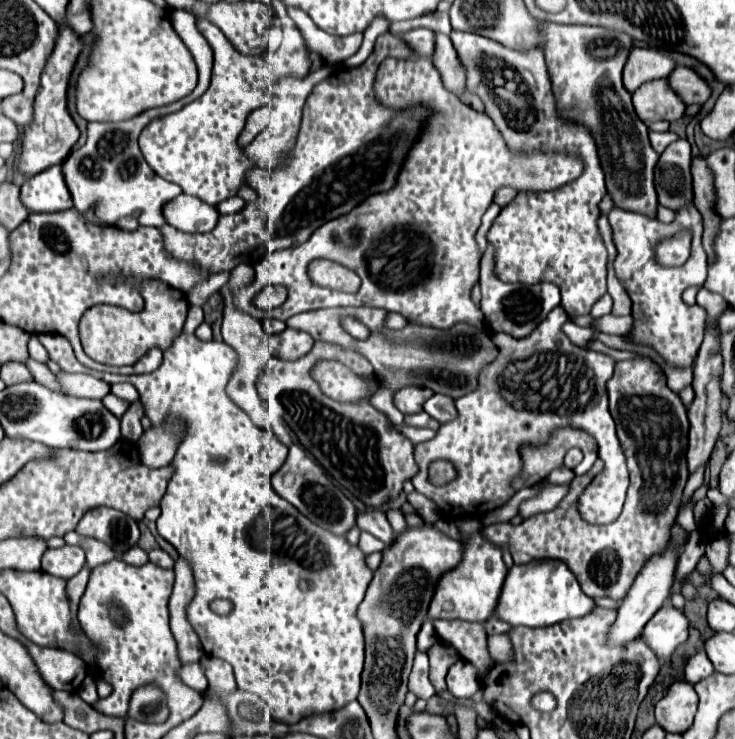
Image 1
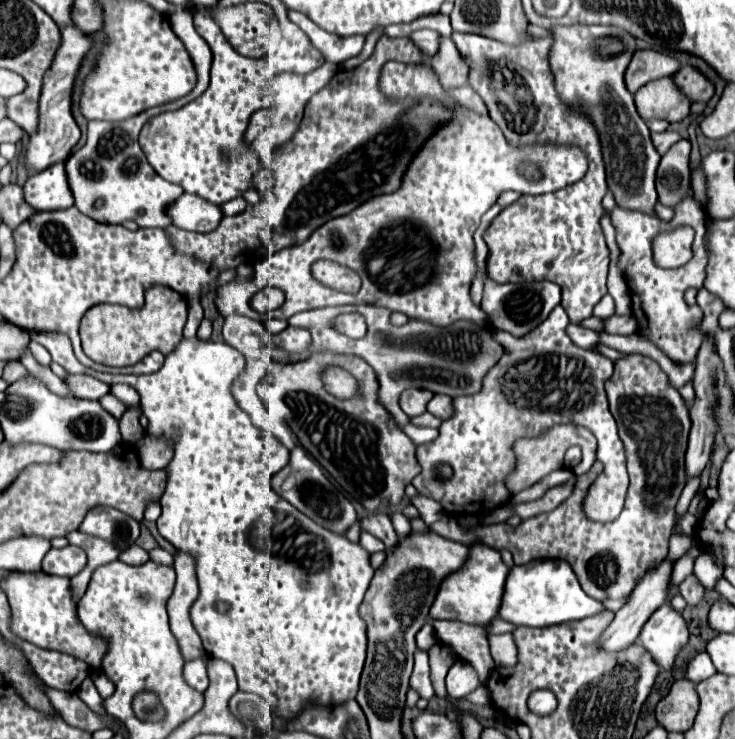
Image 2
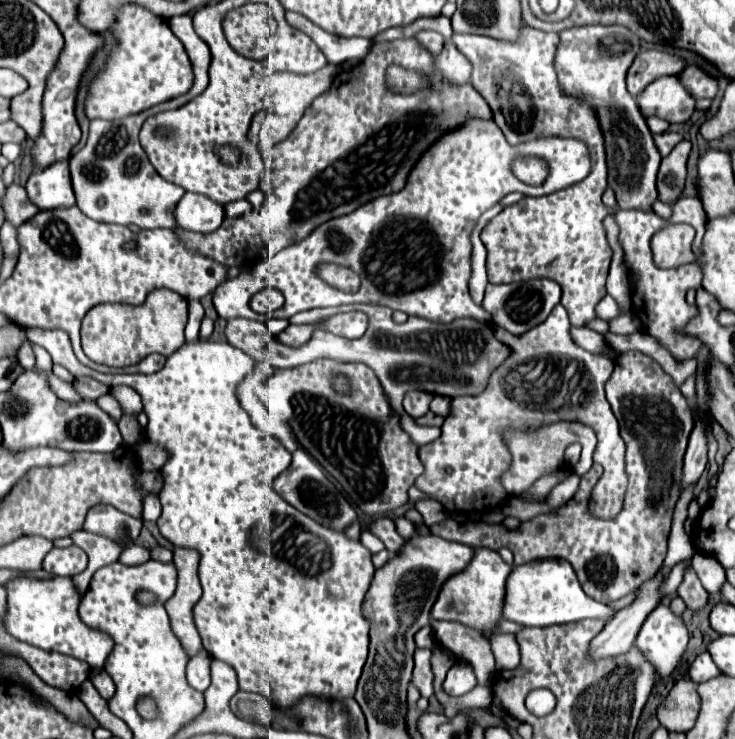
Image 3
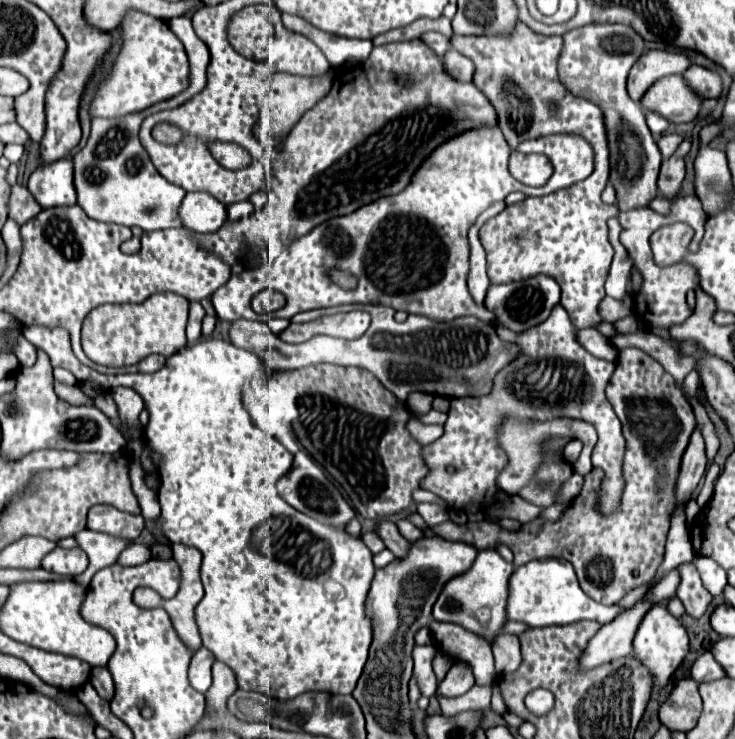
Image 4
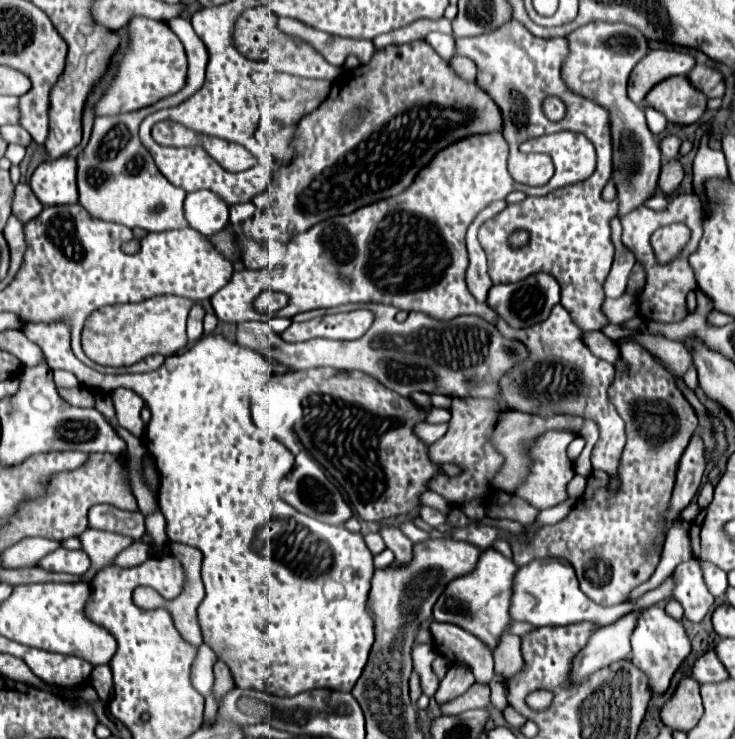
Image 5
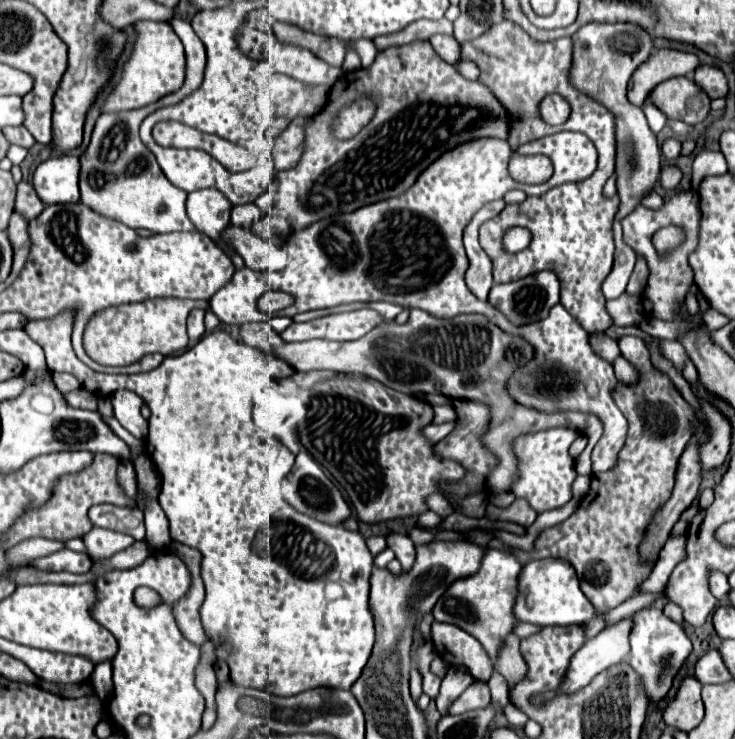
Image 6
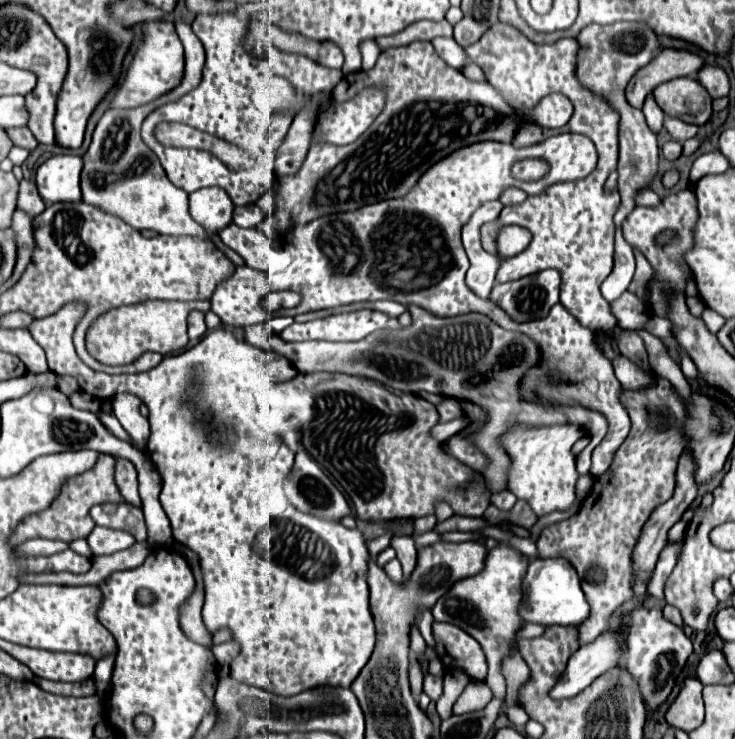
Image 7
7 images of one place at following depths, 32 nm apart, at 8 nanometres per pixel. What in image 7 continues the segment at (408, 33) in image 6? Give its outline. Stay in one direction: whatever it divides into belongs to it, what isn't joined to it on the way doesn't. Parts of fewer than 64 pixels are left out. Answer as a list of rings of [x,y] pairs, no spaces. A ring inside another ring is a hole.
[[[430,20],[414,22],[404,32],[392,34],[392,36],[382,36],[376,42],[378,42],[378,46],[382,50],[386,50],[390,46],[404,46],[404,44],[414,42],[414,40],[434,40],[438,36],[446,36],[446,38],[452,36],[452,26],[448,24],[448,20],[440,20],[440,22],[430,22]]]

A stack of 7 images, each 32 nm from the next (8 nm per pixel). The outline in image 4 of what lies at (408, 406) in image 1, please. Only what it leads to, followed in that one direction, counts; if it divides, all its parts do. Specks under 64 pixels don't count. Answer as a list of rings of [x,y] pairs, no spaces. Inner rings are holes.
[[[410,394],[410,396],[406,398],[406,404],[414,410],[416,417],[420,417],[432,408],[432,406],[430,406],[430,404],[432,404],[432,396],[430,396],[430,394]]]

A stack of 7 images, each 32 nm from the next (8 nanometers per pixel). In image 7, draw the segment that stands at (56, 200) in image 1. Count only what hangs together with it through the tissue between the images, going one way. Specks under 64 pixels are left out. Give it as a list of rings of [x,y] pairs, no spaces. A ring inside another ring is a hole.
[[[60,154],[46,160],[36,170],[36,186],[42,200],[48,204],[54,202],[78,202],[80,192],[80,172],[84,160],[72,154]]]

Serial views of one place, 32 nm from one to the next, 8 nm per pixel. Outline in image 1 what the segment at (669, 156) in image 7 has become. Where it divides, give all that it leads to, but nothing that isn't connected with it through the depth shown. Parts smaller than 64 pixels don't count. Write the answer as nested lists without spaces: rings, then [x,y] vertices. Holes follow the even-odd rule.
[[[650,132],[650,142],[652,142],[652,148],[658,152],[658,154],[662,154],[672,142],[676,142],[678,140],[678,134],[674,134],[674,132]]]

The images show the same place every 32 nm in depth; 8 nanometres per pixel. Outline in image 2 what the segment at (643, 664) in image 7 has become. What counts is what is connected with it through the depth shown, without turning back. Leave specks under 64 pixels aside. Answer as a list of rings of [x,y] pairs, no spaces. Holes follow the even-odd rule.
[[[666,602],[648,618],[636,642],[650,652],[660,670],[672,670],[676,656],[688,644],[688,628],[684,618]]]

